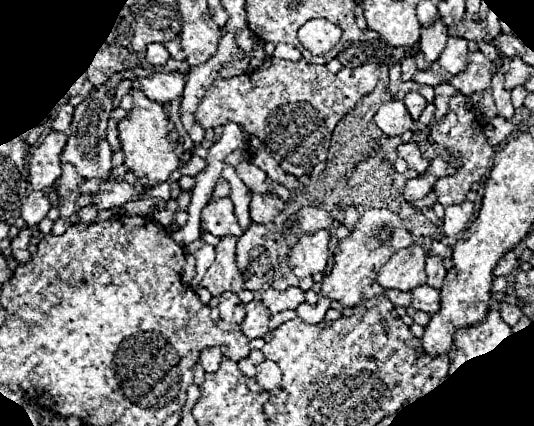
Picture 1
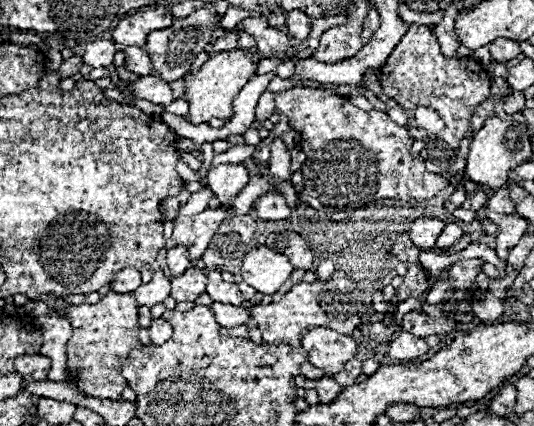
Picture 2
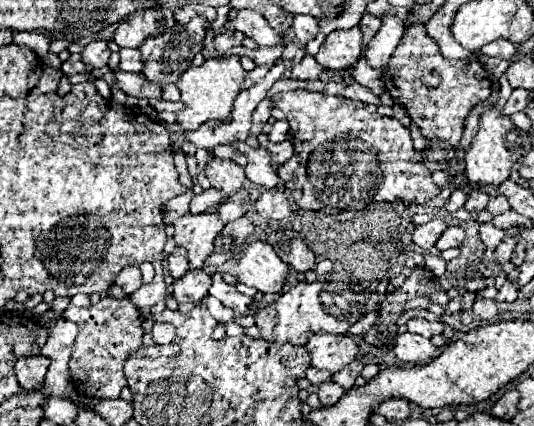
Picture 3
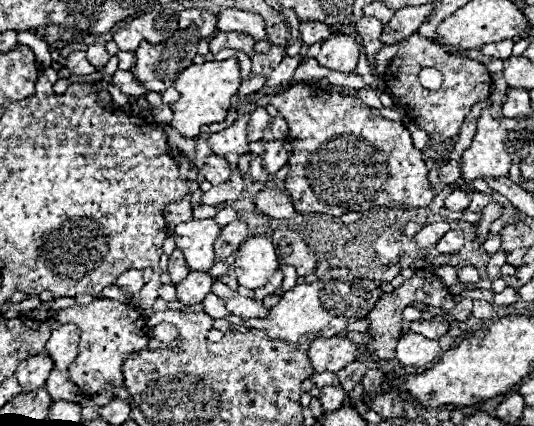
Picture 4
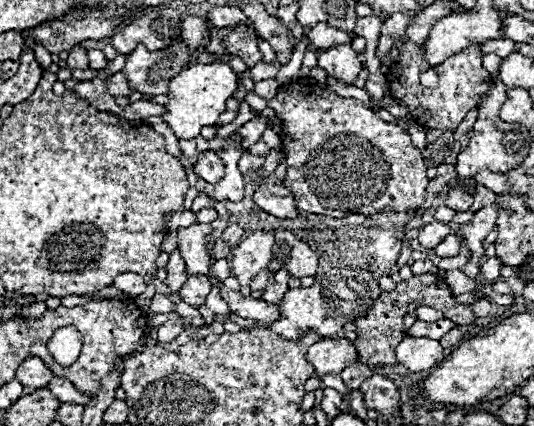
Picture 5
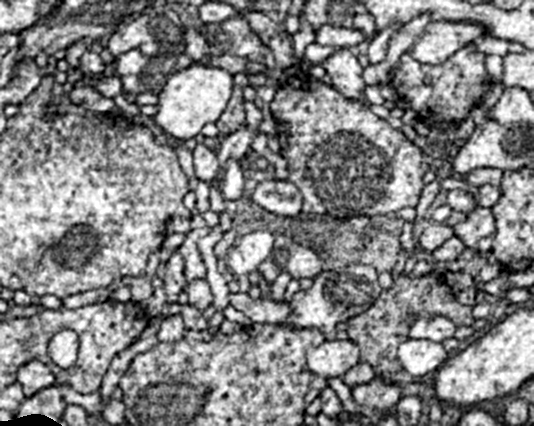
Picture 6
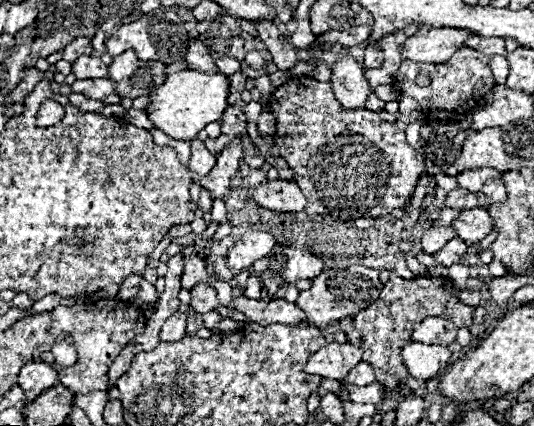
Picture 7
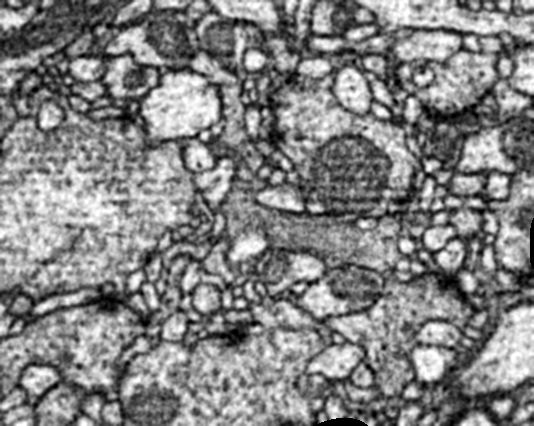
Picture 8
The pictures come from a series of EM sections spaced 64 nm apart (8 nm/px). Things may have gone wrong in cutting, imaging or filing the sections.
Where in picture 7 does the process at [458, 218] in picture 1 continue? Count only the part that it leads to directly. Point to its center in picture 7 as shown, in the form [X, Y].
[425, 362]

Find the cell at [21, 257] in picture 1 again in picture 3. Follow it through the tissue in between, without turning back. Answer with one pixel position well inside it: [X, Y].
[73, 66]

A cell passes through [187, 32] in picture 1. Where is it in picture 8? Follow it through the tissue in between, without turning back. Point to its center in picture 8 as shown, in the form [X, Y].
[351, 88]

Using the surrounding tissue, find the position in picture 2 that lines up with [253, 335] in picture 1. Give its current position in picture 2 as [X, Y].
[174, 293]

